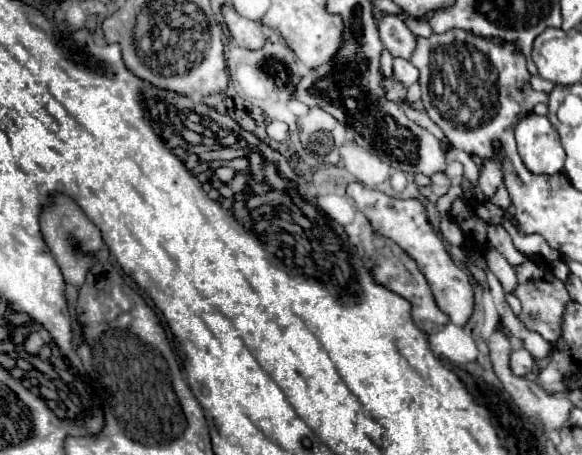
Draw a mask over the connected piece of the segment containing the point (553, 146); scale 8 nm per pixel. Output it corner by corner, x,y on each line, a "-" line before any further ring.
528,114
514,128
518,154
532,174
558,174
564,166
564,150
558,132
546,116

